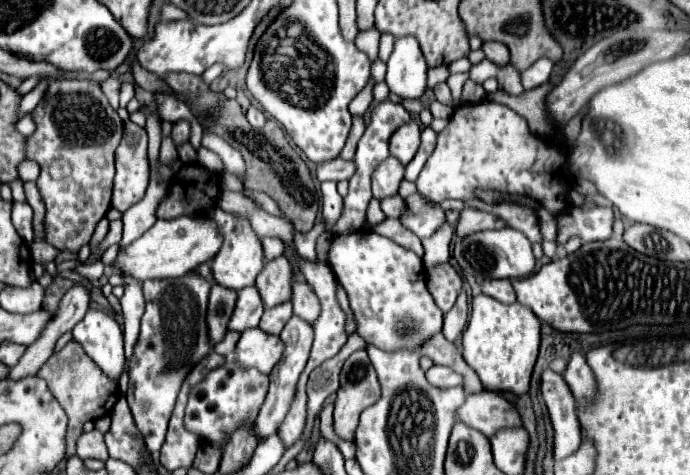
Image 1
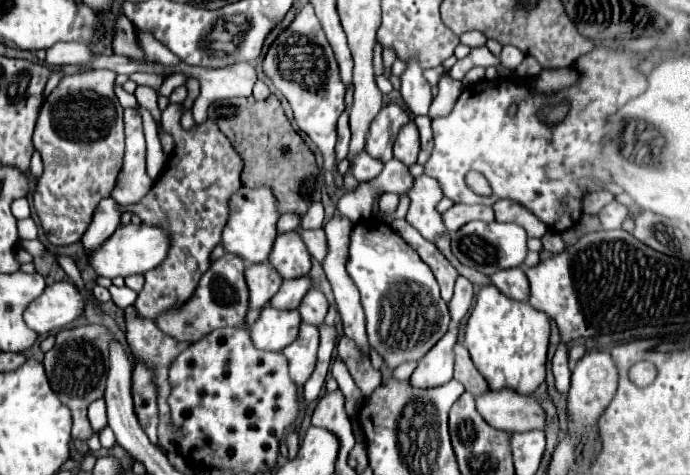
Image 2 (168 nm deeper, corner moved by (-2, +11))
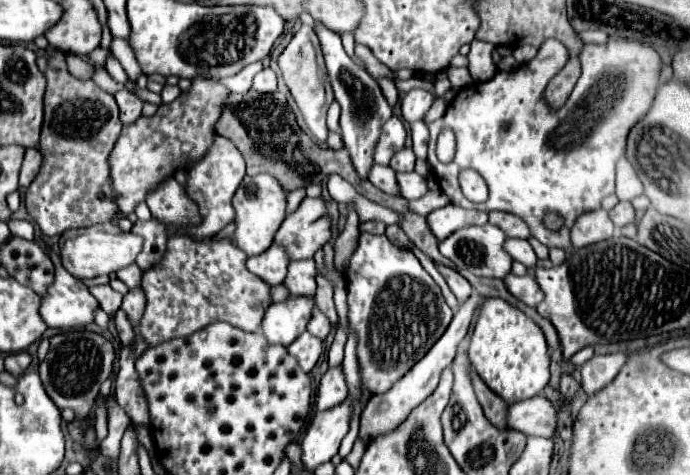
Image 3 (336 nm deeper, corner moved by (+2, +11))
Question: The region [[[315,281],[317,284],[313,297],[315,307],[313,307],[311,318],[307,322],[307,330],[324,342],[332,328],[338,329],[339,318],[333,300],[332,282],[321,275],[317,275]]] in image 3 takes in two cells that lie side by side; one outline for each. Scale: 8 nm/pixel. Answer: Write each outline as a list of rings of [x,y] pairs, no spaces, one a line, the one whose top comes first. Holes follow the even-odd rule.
[[[321,275],[316,277],[317,289],[313,297],[314,304],[318,309],[323,311],[330,321],[331,327],[338,329],[339,318],[336,312],[335,302],[333,300],[333,285],[332,282],[328,281]]]
[[[313,307],[311,318],[307,322],[308,332],[314,335],[314,337],[319,337],[324,342],[332,328],[325,313],[318,309],[318,307]]]

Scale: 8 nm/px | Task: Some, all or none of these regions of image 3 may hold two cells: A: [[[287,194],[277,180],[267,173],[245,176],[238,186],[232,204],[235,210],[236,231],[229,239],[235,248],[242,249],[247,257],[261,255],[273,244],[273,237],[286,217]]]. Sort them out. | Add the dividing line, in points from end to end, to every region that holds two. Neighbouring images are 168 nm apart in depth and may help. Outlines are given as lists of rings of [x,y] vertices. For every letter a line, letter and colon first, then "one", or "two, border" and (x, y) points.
A: one

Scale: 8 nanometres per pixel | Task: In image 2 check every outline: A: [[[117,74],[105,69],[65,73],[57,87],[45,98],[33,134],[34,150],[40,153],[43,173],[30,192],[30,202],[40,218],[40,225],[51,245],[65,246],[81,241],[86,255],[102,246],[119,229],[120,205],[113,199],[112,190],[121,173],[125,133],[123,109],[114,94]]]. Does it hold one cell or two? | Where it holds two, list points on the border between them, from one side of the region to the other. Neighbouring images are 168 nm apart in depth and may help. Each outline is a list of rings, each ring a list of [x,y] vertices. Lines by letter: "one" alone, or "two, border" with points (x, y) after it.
A: two, border (111, 195), (105, 196), (99, 201), (87, 228), (81, 236), (81, 240)

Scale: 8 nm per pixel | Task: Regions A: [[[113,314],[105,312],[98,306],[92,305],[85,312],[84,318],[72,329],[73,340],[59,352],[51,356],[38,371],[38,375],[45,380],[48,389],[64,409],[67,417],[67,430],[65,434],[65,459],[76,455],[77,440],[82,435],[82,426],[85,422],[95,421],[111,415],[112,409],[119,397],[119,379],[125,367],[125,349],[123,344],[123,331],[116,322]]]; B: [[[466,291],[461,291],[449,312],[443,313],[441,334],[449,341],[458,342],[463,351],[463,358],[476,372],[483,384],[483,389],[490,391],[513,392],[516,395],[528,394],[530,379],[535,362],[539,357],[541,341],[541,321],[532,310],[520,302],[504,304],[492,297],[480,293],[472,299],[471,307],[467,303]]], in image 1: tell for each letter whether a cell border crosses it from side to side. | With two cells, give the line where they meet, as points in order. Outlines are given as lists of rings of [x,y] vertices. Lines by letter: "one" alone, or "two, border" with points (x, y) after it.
A: two, border (73, 339), (78, 342), (85, 353), (103, 371), (117, 380)
B: two, border (470, 307), (468, 319), (459, 340)

